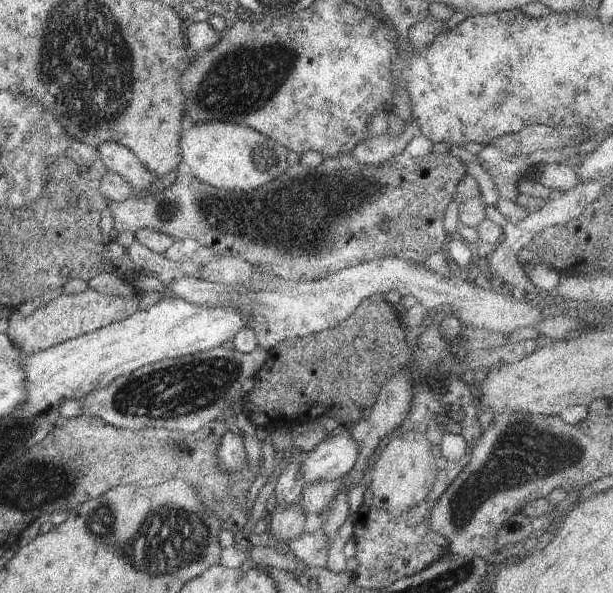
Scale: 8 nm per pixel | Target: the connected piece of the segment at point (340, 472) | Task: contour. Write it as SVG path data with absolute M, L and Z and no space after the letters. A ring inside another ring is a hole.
M334 432L314 451L301 458L305 485L344 477L353 469L359 454L359 447L353 437L341 437L341 434Z

